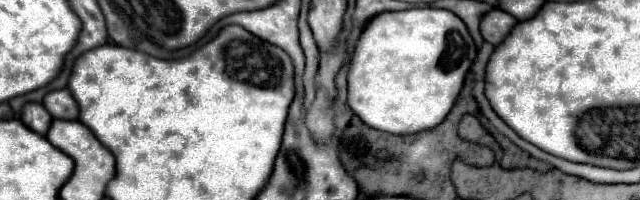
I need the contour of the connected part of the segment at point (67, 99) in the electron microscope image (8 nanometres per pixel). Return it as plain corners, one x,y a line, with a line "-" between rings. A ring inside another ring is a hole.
53,90
43,98
43,106
57,120
79,120
79,106
69,90

